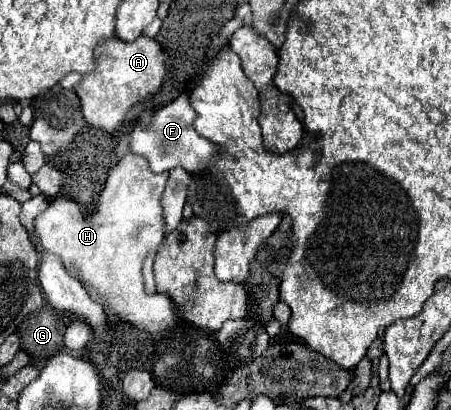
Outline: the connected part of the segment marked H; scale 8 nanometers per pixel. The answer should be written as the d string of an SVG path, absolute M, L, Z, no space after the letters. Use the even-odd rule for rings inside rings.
M127 152L119 164L109 170L91 216L85 216L77 202L55 198L35 220L37 250L57 254L65 268L71 266L75 274L103 298L107 310L149 334L161 334L181 322L175 312L175 302L167 294L145 292L141 274L145 258L155 254L165 238L165 218L159 204L159 194L163 194L165 182L165 172L151 172L144 157ZM127 232L135 232L135 238L141 238L141 248L135 248L131 240L121 238Z

